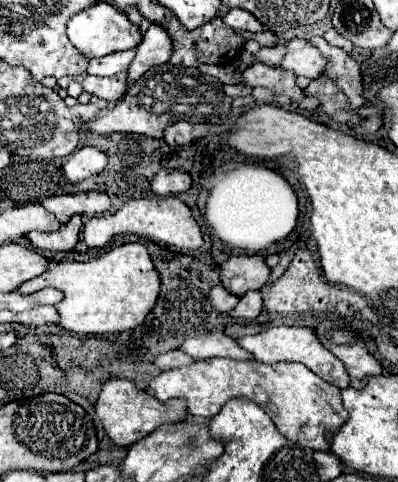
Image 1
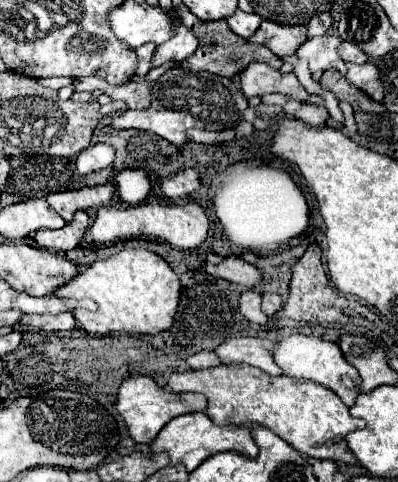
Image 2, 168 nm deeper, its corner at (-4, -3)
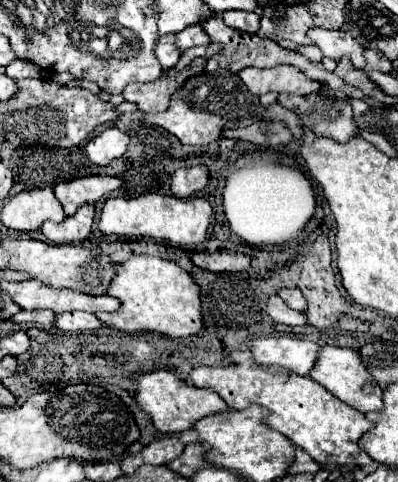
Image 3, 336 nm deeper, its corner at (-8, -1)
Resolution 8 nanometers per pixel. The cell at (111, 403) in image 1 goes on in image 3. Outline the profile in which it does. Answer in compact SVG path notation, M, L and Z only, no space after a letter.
M154 370L154 372L142 374L138 378L138 388L136 388L134 398L140 410L152 420L154 428L162 434L184 432L192 426L192 422L196 422L196 418L228 410L228 406L220 400L220 396L214 390L202 390L202 388L188 386L184 380L176 378L168 370Z

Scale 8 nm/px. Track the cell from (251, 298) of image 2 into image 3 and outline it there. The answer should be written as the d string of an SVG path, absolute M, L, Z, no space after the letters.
M270 296L268 302L266 302L266 312L268 316L278 322L278 324L290 324L290 326L304 326L306 324L306 318L302 312L296 312L296 310L290 310L284 300L280 300L278 296Z

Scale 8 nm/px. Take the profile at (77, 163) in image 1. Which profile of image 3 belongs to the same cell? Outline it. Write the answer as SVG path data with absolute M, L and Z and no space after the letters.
M106 128L102 134L92 138L86 144L86 154L92 164L106 166L112 160L120 158L126 152L128 146L128 136L120 132L118 128Z

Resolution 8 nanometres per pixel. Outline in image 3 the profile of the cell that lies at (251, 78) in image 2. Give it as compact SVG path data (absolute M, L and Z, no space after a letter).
M274 66L274 68L244 68L238 72L248 90L256 96L266 92L286 92L286 94L314 94L320 90L316 80L310 80L294 66Z

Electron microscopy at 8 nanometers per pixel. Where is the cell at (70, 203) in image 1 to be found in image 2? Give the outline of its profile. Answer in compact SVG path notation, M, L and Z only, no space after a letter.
M102 184L102 186L68 190L68 192L54 192L54 194L48 194L46 200L66 222L70 222L74 212L78 210L106 206L112 198L112 192L114 192L112 184Z

